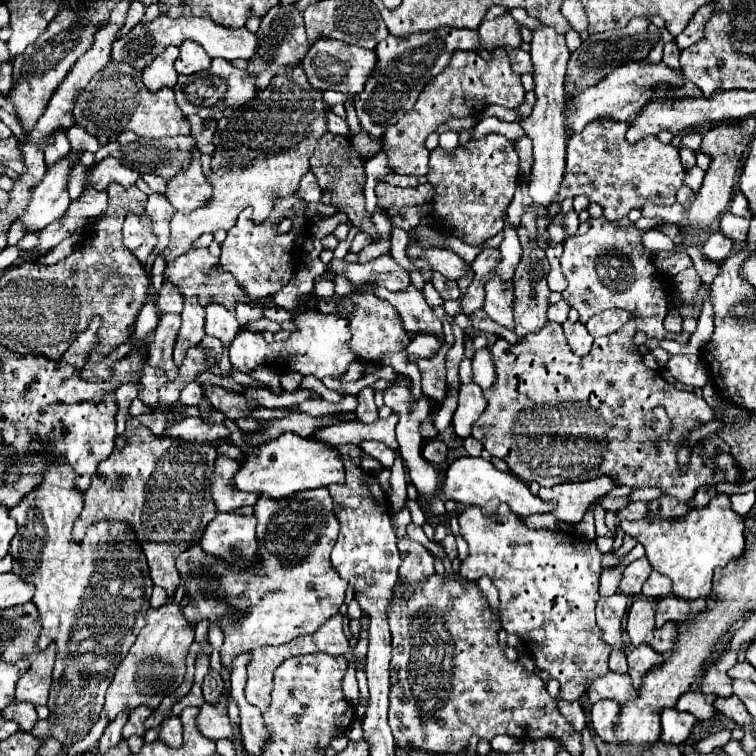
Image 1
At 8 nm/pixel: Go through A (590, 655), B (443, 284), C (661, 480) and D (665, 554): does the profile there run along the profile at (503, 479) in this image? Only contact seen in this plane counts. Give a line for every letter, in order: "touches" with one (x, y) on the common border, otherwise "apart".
A: touches (496, 509)
B: apart
C: touches (518, 478)
D: apart

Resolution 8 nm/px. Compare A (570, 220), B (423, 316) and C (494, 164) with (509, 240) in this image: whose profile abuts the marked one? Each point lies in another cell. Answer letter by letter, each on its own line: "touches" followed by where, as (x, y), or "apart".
A: apart
B: apart
C: touches (503, 222)

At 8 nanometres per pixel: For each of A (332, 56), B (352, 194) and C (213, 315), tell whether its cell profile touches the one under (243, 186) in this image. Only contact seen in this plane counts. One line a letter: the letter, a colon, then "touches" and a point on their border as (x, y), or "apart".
A: touches (307, 79)
B: touches (313, 151)
C: apart

